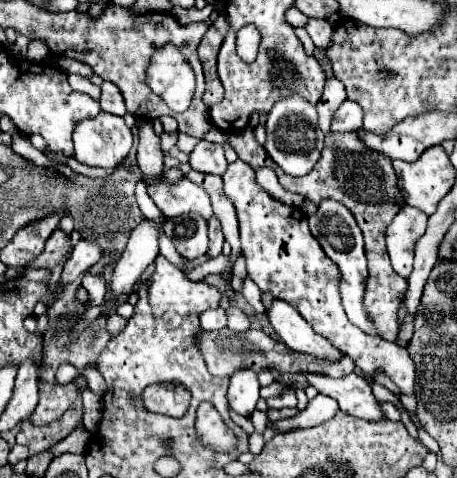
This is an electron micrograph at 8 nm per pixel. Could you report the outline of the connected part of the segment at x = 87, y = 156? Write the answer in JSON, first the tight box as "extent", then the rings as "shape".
{"extent":[73,111,133,169],"shape":[[[101,111],[93,119],[83,119],[75,125],[73,131],[73,143],[75,143],[75,159],[89,167],[101,167],[101,169],[113,169],[117,163],[131,151],[133,145],[133,133],[125,125],[123,117],[111,115]]]}

